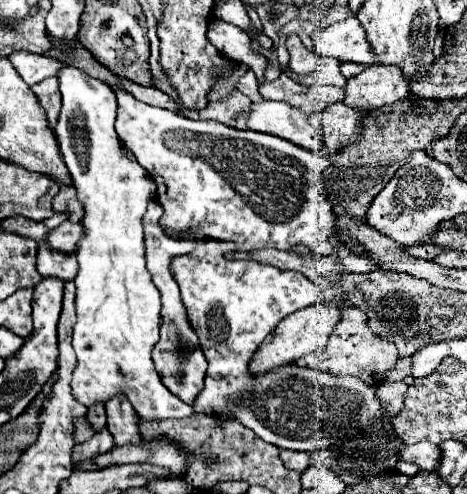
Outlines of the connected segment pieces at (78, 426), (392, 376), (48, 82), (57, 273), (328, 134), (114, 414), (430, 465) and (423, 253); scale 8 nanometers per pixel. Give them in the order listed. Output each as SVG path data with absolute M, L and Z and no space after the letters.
M77 417L75 421L73 421L73 441L75 443L85 443L87 439L91 439L91 435L93 435L95 431L93 431L93 425L89 423L89 419L87 417Z
M399 357L395 363L395 369L385 375L385 381L403 381L405 377L411 375L412 359L411 357Z
M57 77L43 79L41 83L33 85L33 87L31 87L31 91L37 95L37 99L39 99L41 107L45 109L49 129L51 129L51 131L55 131L57 121L59 121L59 113L61 113L61 93L59 93Z
M41 243L37 251L37 271L43 277L59 277L63 281L71 281L77 275L77 255L61 253L47 247L47 243Z
M343 101L333 103L325 111L321 111L321 127L325 147L331 155L339 153L341 147L349 143L357 143L363 139L363 119L369 111L365 109L349 109Z
M117 395L105 401L107 409L107 429L115 437L115 445L123 443L139 443L139 431L137 431L137 415L131 403L125 395Z
M421 441L421 443L415 443L415 445L405 445L399 453L399 459L407 461L407 463L415 463L419 469L437 471L441 455L439 455L437 445Z
M417 245L417 247L405 247L407 255L413 255L417 259L433 259L435 255L439 255L443 249L439 247L431 247L431 245Z

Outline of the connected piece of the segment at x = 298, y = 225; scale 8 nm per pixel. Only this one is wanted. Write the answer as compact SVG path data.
M115 91L117 93L117 121L115 121L115 129L119 133L119 137L127 143L127 147L135 153L137 161L151 173L155 185L157 185L157 201L163 205L163 217L159 219L161 225L169 225L171 229L183 229L187 231L189 237L201 239L201 237L215 237L215 239L223 239L223 241L233 241L234 250L247 250L253 252L263 249L263 247L275 247L275 249L287 249L295 243L305 243L309 247L315 249L317 255L323 255L323 249L331 249L331 245L327 243L327 237L333 233L335 227L335 199L331 199L331 195L327 193L325 185L323 185L323 171L329 167L329 157L325 153L315 153L309 151L305 147L299 147L287 139L281 139L277 135L269 135L269 133L259 133L259 131L239 131L233 127L227 127L221 121L201 121L201 119L189 119L183 115L177 115L169 109L161 109L161 107L151 107L143 101L137 101L135 97L131 97L125 91Z

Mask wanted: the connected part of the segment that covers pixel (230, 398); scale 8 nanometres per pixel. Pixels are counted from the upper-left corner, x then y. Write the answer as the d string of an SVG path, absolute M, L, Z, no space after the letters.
M213 243L179 255L171 261L171 273L187 309L187 321L197 333L199 345L209 361L205 387L193 401L195 413L239 421L265 443L307 453L347 441L355 427L371 433L379 425L387 433L389 417L375 395L377 385L367 385L351 375L341 377L297 367L297 363L291 363L291 375L285 375L289 365L267 371L265 375L249 373L257 347L285 315L323 301L323 291L307 275L279 271L255 261L225 261Z

